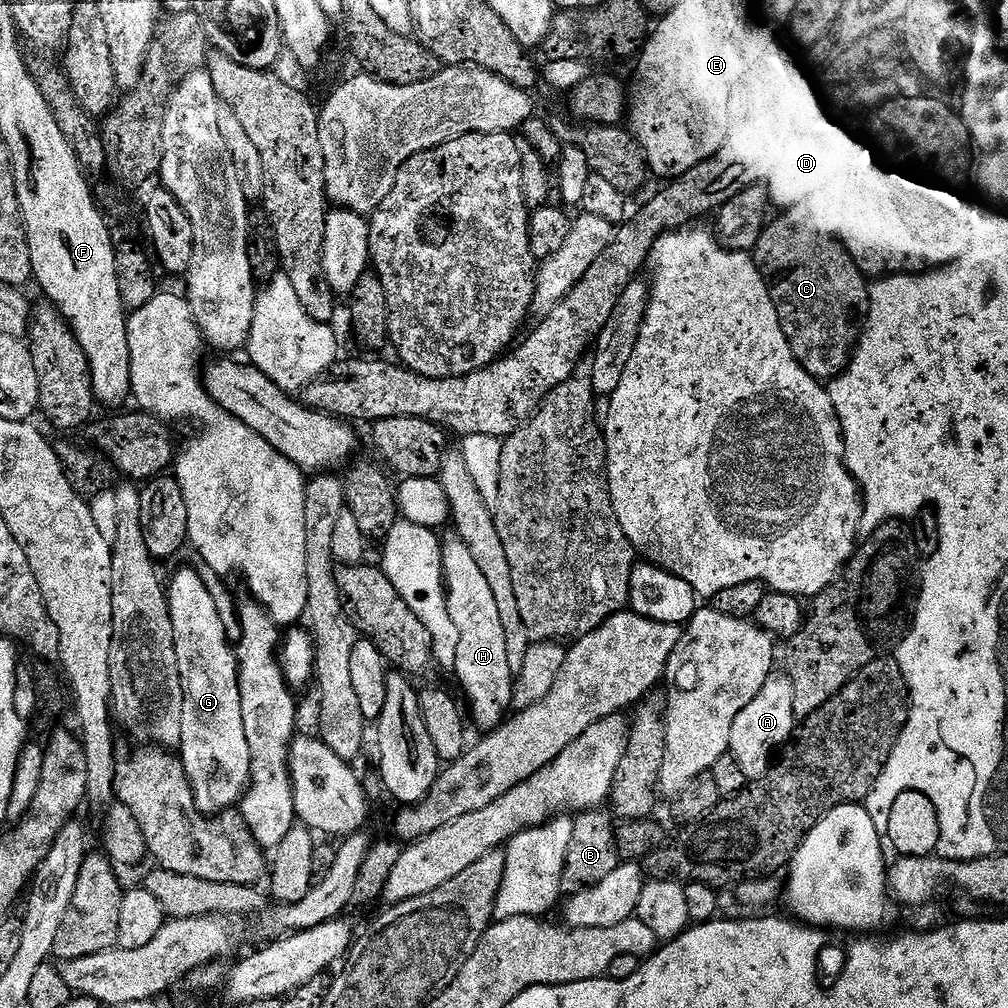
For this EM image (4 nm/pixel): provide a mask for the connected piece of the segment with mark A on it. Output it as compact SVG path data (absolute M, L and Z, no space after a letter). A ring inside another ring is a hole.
M773 674L766 686L758 690L754 702L734 718L734 730L730 730L730 754L742 766L749 782L761 780L773 763L772 751L783 749L792 739L798 727L798 717L794 714L794 690L787 675Z

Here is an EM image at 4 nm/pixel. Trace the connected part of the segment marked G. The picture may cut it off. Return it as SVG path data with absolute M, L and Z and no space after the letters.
M178 569L172 581L167 581L166 591L182 686L182 738L178 757L184 764L197 810L217 814L239 805L252 778L250 744L242 726L236 653L230 640L228 644L229 629L220 617L221 605L216 604L211 590L194 569Z

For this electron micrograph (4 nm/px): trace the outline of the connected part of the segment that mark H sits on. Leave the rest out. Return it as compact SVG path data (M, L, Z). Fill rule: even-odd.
M445 535L440 554L450 622L454 622L454 630L458 630L457 657L452 672L466 694L475 724L482 732L493 731L505 721L506 710L511 709L514 679L508 665L502 618L498 618L498 602L494 602L490 582L486 582L482 570L478 570L474 554L466 550L466 542L462 542L460 536Z

